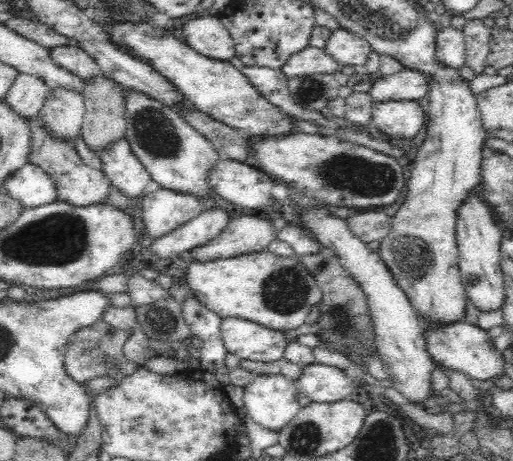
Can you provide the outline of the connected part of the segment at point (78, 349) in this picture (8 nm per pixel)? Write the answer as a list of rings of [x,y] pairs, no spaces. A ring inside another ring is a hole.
[[[100,320],[89,327],[82,327],[70,335],[64,353],[64,363],[67,375],[76,383],[83,385],[85,382],[97,377],[104,377],[107,373],[114,375],[119,380],[125,380],[132,375],[140,365],[129,361],[123,354],[123,344],[130,337],[131,333],[122,329],[115,329],[107,322]]]

